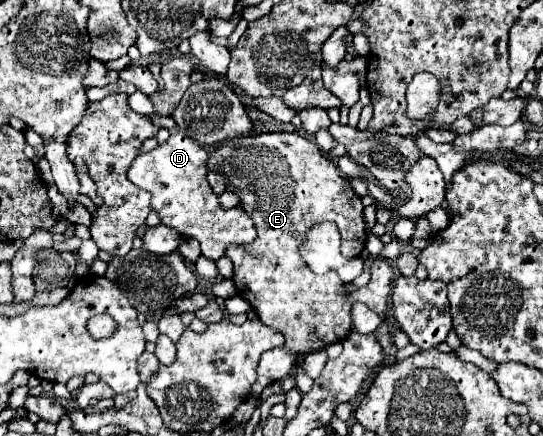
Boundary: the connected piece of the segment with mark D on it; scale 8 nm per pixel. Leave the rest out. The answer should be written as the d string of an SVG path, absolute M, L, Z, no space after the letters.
M172 132L164 144L138 154L128 170L130 182L152 194L152 210L160 214L162 224L178 230L182 236L196 238L202 256L218 260L230 244L250 244L256 238L254 222L242 206L222 208L220 198L212 192L204 174L206 150L182 132Z

